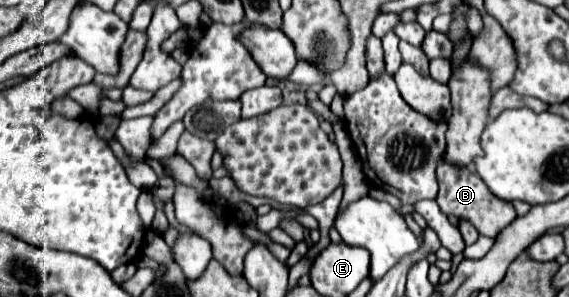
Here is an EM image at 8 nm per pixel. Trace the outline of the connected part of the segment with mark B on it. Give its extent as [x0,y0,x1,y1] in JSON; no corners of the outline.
[437,157,517,237]

